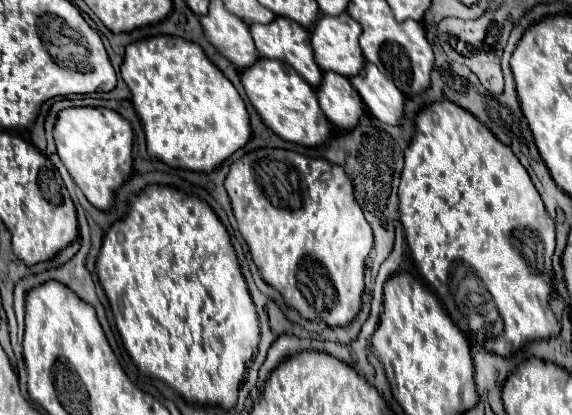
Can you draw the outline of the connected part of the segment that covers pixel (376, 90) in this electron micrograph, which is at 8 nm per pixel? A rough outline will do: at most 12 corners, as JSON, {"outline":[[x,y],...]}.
{"outline":[[375,64],[351,78],[367,110],[399,126],[405,96]]}

